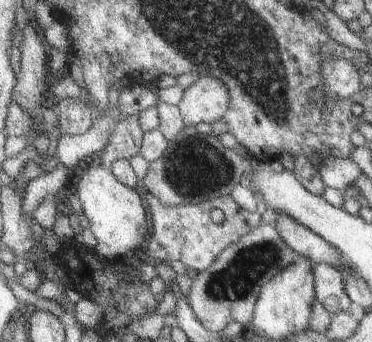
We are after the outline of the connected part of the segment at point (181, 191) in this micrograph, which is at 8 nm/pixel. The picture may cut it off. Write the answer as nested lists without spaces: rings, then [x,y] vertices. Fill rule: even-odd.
[[[186,125],[171,141],[161,159],[149,163],[144,183],[150,194],[155,194],[165,205],[173,207],[205,203],[209,199],[228,196],[242,185],[253,160],[227,147],[220,137],[205,135],[197,126]]]

